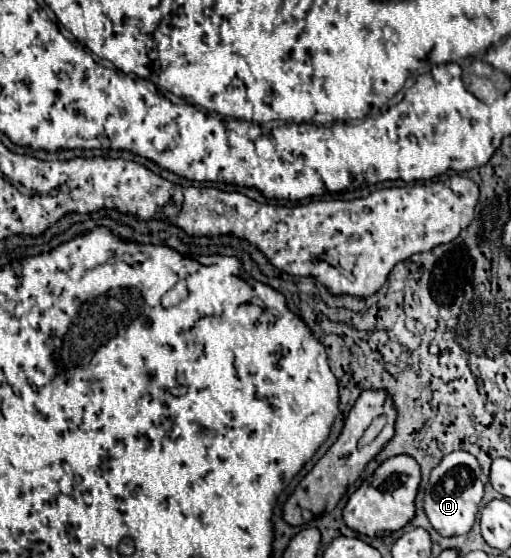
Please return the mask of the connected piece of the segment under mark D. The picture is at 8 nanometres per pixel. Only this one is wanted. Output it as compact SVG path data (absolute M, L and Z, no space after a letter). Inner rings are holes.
M453 451L441 459L441 463L431 471L429 485L425 489L425 513L431 525L445 537L467 533L479 511L479 503L483 499L485 485L481 481L481 465L479 461L467 451Z

